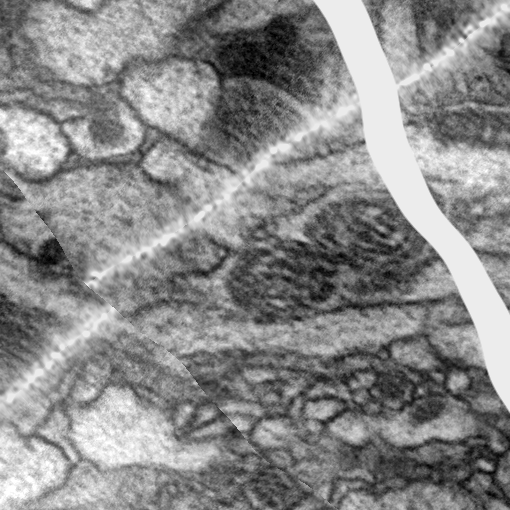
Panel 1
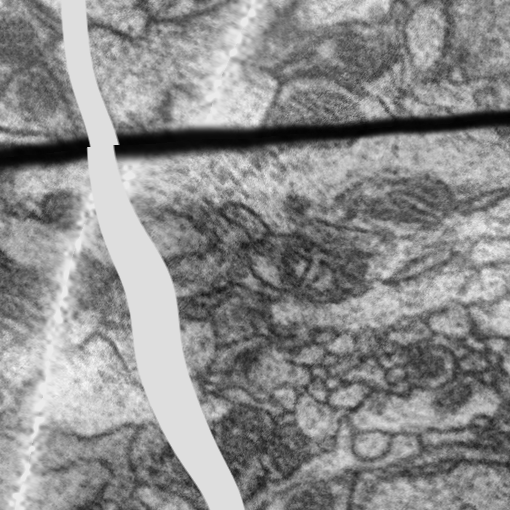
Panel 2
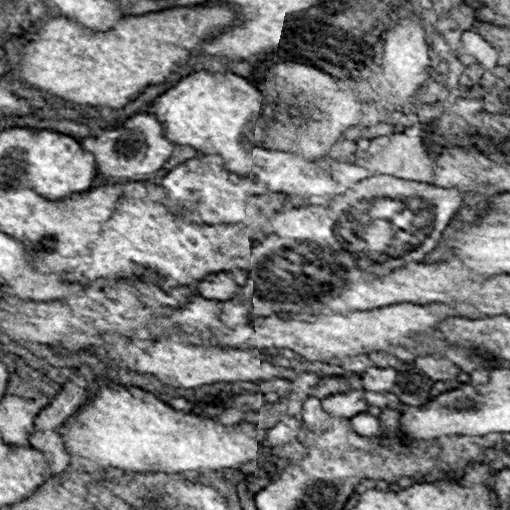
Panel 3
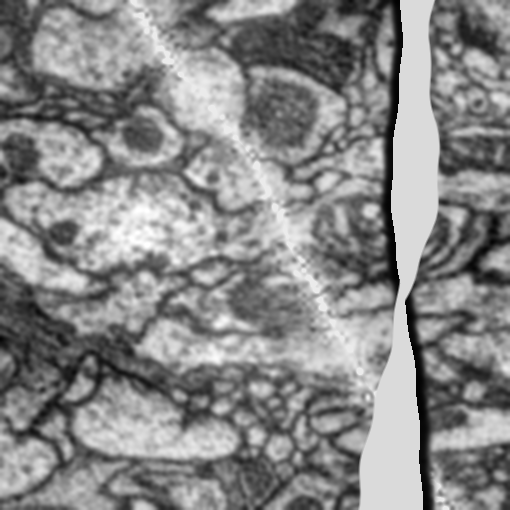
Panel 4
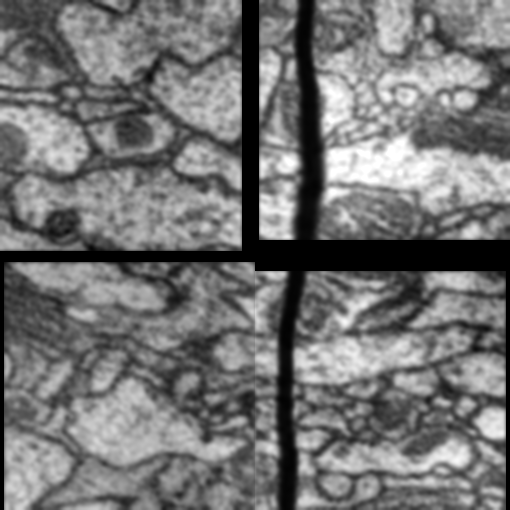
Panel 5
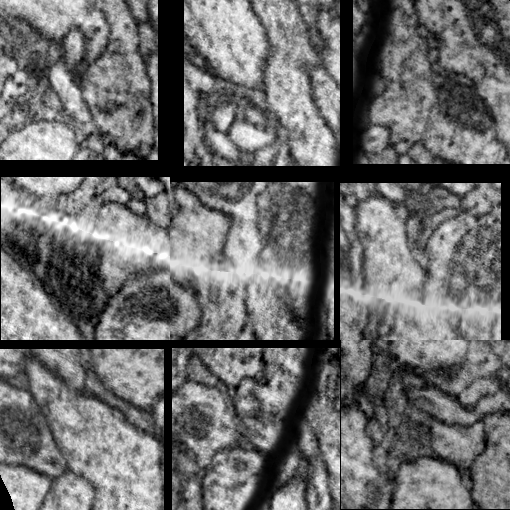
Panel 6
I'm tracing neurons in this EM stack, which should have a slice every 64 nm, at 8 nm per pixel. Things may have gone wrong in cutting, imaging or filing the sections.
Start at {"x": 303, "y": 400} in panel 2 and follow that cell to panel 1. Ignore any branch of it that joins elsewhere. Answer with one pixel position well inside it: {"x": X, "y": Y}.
{"x": 272, "y": 433}

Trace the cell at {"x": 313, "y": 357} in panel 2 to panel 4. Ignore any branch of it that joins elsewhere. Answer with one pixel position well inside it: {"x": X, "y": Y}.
{"x": 260, "y": 389}

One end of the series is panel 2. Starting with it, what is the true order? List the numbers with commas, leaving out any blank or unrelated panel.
2, 5, 1, 4, 3, 6

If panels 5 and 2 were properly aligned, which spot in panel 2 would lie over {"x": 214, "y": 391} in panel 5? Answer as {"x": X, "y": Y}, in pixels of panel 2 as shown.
{"x": 216, "y": 347}

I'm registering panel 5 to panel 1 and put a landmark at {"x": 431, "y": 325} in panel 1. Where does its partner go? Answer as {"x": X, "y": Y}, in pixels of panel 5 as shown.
{"x": 437, "y": 353}

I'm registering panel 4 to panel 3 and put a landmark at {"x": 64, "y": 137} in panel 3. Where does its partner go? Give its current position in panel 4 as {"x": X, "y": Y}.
{"x": 68, "y": 125}

